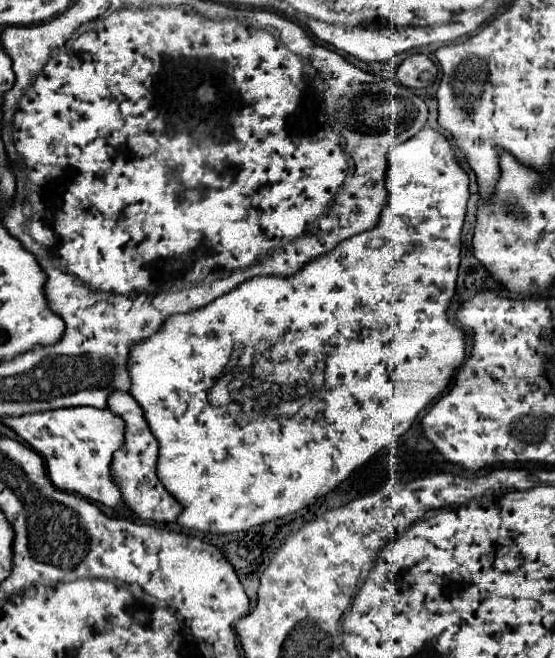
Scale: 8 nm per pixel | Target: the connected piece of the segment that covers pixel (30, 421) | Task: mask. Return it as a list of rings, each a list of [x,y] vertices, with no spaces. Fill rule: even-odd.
[[[73,407],[7,417],[3,423],[45,459],[49,477],[57,489],[79,493],[81,497],[111,509],[125,507],[121,489],[115,485],[115,479],[111,475],[113,453],[123,445],[125,435],[125,423],[119,419],[119,415],[109,409]]]

